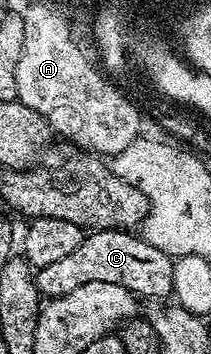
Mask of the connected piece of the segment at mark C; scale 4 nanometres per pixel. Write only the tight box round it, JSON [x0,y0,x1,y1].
[36,228,174,298]

